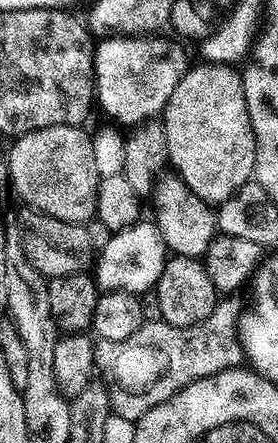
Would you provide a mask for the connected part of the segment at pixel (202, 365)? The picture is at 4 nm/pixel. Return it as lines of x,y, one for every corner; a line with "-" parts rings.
232,296
221,297
216,303
214,312
210,312
210,316
206,316
206,320
202,320
198,324
190,324
186,328
178,328
163,320
158,322
146,320
142,324
142,328
138,328
138,332
134,332
134,336
126,336
126,340
97,341
94,352
96,361
94,370
99,381
104,383
104,388
108,391
112,413
136,423
142,416
146,416
146,412
150,412
150,408
170,400
170,396
174,396
182,388
194,384
194,380
214,376
223,370
237,369
245,361
245,357
238,337
236,300

